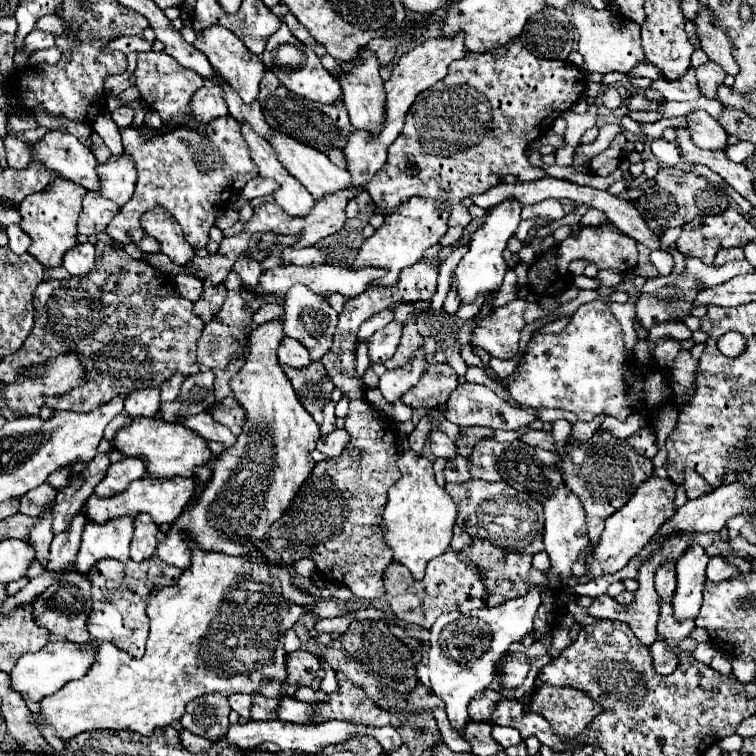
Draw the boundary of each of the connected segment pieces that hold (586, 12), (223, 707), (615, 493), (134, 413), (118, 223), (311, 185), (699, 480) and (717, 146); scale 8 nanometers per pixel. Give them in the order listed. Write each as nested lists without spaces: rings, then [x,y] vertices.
[[[575,1],[573,9],[573,25],[579,33],[579,53],[583,55],[585,63],[583,67],[589,73],[609,73],[609,71],[621,71],[621,73],[629,73],[631,69],[635,69],[639,63],[645,61],[643,49],[641,49],[641,25],[623,19],[619,13],[615,13],[613,9],[605,7],[601,11],[587,7],[578,1]]]
[[[209,693],[187,703],[181,725],[199,737],[219,741],[219,735],[229,727],[229,713],[231,707],[227,703],[227,697],[219,693]]]
[[[529,431],[521,435],[521,441],[547,449],[559,457],[559,469],[563,473],[565,485],[579,497],[583,503],[583,509],[587,513],[587,527],[589,527],[589,539],[591,545],[599,541],[599,535],[603,531],[603,523],[609,515],[613,515],[617,509],[621,509],[637,491],[641,483],[645,483],[653,475],[653,463],[649,457],[639,455],[627,439],[617,439],[609,431],[595,431],[589,441],[579,443],[577,439],[569,439],[565,443],[565,453],[557,451],[555,439],[551,431]]]
[[[139,389],[125,399],[125,411],[131,417],[153,417],[159,411],[159,405],[159,389]]]
[[[229,115],[211,121],[207,125],[207,135],[199,135],[195,129],[179,127],[145,139],[141,131],[123,127],[121,137],[127,155],[135,163],[137,185],[133,197],[111,219],[105,233],[113,241],[125,245],[147,237],[147,231],[141,227],[141,215],[153,207],[163,207],[177,219],[187,241],[195,249],[203,249],[209,241],[209,229],[215,225],[215,217],[221,211],[215,207],[241,193],[245,183],[259,175],[259,169],[249,155],[247,141],[241,135],[241,125]]]
[[[273,133],[271,137],[271,145],[275,145],[275,151],[279,155],[279,161],[283,163],[283,167],[287,167],[287,171],[297,179],[301,181],[307,191],[315,197],[315,201],[321,201],[325,199],[327,193],[339,193],[343,189],[351,189],[353,183],[351,183],[351,175],[339,167],[335,167],[329,157],[321,151],[315,151],[313,147],[307,147],[303,143],[295,143],[295,139],[287,139],[285,135],[281,133]]]
[[[689,467],[683,469],[683,489],[685,489],[689,499],[697,499],[699,495],[705,495],[707,491],[713,491],[713,487]]]
[[[693,111],[689,117],[689,131],[693,137],[693,143],[701,149],[709,151],[725,151],[727,149],[727,131],[719,125],[717,119],[713,119],[705,111]]]

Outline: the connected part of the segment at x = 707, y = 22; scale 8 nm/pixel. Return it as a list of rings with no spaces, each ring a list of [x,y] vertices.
[[[702,8],[699,15],[695,17],[697,33],[701,37],[701,49],[707,53],[711,61],[723,67],[725,73],[737,75],[739,65],[735,63],[735,57],[733,57],[733,41],[719,25],[715,25],[714,21],[715,16],[708,8]]]

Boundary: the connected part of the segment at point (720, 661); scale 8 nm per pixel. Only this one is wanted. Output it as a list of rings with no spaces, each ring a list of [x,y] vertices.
[[[713,657],[711,667],[721,675],[731,675],[731,659],[729,657]]]

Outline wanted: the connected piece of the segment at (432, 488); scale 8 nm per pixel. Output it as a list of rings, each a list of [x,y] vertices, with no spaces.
[[[409,449],[397,459],[397,467],[401,471],[401,479],[389,487],[389,499],[383,513],[383,521],[387,525],[385,539],[393,549],[393,559],[403,563],[415,579],[423,579],[427,563],[443,555],[451,545],[457,507],[449,493],[437,485],[433,463],[427,457]]]

